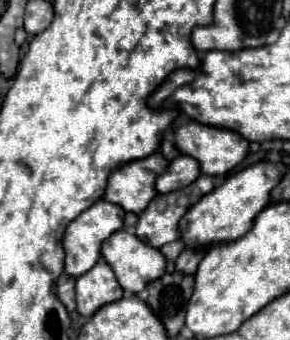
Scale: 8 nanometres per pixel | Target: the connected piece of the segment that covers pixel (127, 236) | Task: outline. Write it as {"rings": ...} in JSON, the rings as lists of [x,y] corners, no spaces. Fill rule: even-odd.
{"rings":[[[120,229],[120,231],[112,233],[102,243],[102,259],[116,273],[116,279],[118,279],[120,287],[126,293],[134,293],[134,295],[140,293],[142,289],[146,289],[148,283],[160,279],[162,273],[166,271],[166,257],[160,253],[160,249],[148,247],[146,243],[140,243],[140,239],[136,239],[136,235],[132,231],[128,231],[128,229]]]}

